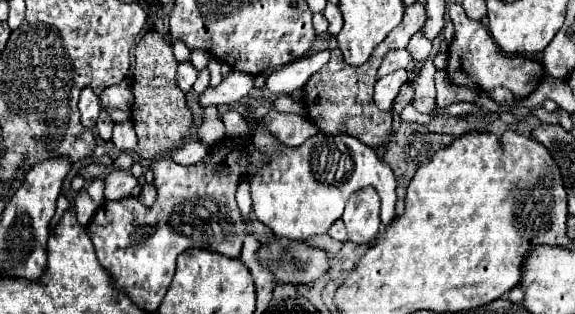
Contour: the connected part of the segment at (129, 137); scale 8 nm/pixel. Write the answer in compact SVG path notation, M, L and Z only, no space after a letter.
M127 119L123 123L115 123L115 127L113 127L113 143L115 143L115 147L119 151L133 153L135 145L137 145L137 135L135 135L131 119Z

